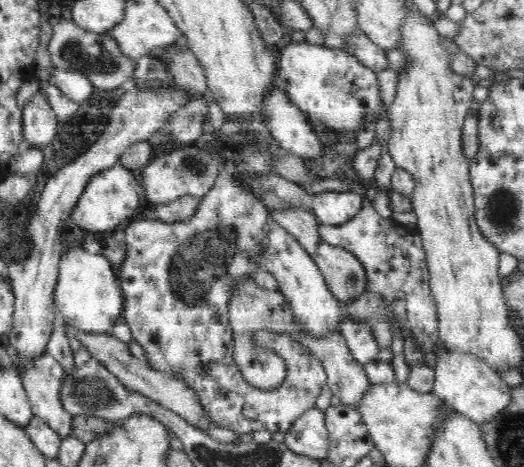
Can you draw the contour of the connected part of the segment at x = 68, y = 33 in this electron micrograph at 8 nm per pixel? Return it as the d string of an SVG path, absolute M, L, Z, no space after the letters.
M62 20L54 26L48 51L54 67L70 72L80 72L89 80L93 90L102 92L112 93L120 88L127 89L133 84L134 72L138 68L138 59L126 55L114 37L82 32L76 28L72 20Z

